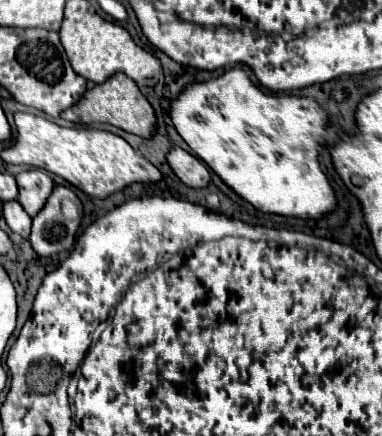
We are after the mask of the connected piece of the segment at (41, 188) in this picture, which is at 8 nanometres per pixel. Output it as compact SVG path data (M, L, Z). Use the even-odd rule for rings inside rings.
M32 169L16 175L16 183L20 187L18 191L18 203L24 207L24 211L34 217L42 207L48 195L54 189L52 179L42 169Z

